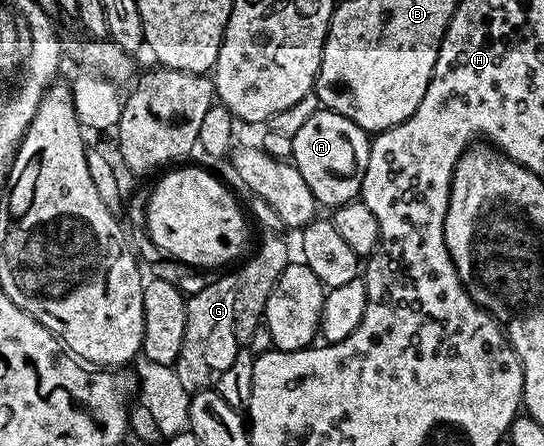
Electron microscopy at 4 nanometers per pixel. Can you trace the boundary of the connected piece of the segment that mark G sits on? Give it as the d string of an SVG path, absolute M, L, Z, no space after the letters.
M280 233L265 237L249 259L246 257L233 268L238 270L230 269L225 272L230 274L214 277L201 291L188 295L185 303L187 328L183 328L183 348L179 348L175 363L179 381L186 390L207 390L216 384L222 370L231 368L231 360L235 360L239 349L237 338L251 337L257 326L259 330L262 325L267 300L291 261L289 246Z

